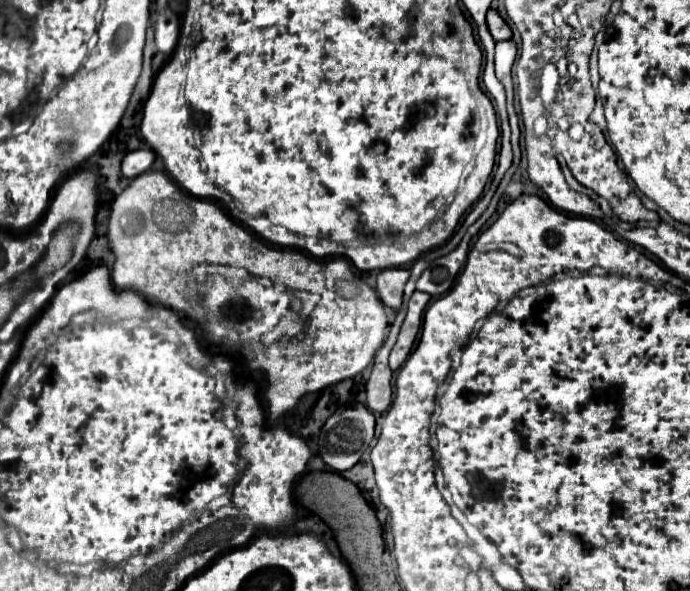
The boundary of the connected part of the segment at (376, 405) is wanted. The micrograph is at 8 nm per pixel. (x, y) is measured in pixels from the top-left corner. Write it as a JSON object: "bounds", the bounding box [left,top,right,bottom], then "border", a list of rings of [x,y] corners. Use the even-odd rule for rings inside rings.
{"bounds":[367,314,401,412],"border":[[[401,314],[397,316],[397,320],[391,326],[391,332],[387,336],[387,340],[383,342],[383,346],[379,348],[377,356],[375,356],[375,364],[373,364],[373,372],[371,378],[367,382],[367,408],[371,412],[385,412],[391,404],[391,368],[387,366],[387,356],[397,340],[397,330],[401,324]]]}

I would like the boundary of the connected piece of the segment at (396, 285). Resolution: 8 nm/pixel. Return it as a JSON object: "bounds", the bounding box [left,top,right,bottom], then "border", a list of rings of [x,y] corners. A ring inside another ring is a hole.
{"bounds":[377,268,409,308],"border":[[[387,268],[381,270],[377,276],[377,292],[383,300],[385,306],[391,308],[399,308],[401,300],[403,300],[403,286],[409,278],[409,270],[407,268]]]}

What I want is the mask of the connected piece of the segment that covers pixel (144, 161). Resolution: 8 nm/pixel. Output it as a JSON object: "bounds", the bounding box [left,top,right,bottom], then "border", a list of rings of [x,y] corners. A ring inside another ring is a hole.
{"bounds":[121,150,155,178],"border":[[[133,150],[127,152],[121,162],[121,172],[125,178],[137,178],[139,174],[147,172],[155,160],[155,154],[151,150]]]}

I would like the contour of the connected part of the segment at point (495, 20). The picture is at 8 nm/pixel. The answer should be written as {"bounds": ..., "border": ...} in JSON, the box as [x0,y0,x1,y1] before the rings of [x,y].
{"bounds":[487,10,511,42],"border":[[[495,10],[487,12],[487,26],[489,26],[489,32],[493,34],[495,42],[503,42],[503,40],[511,38],[511,28],[503,22],[503,18]]]}

